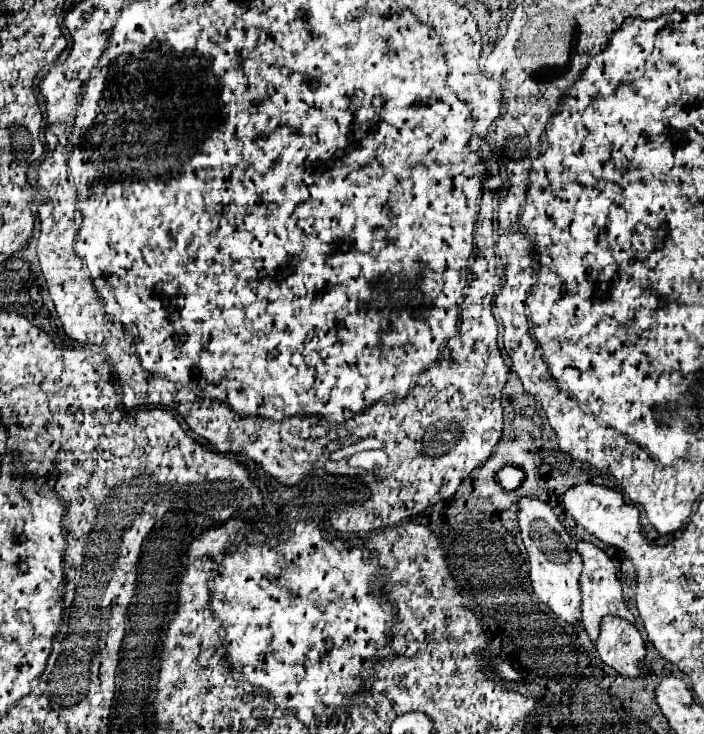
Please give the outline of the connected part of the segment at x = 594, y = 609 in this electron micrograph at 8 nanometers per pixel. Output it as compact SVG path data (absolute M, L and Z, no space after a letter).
M577 542L577 554L583 560L583 572L579 578L579 586L581 586L581 612L583 612L583 626L589 634L591 640L597 638L599 634L599 622L605 614L613 614L619 618L627 618L629 622L635 622L631 610L625 606L625 600L621 596L621 584L617 578L617 570L613 560L595 544L587 544L587 542Z

